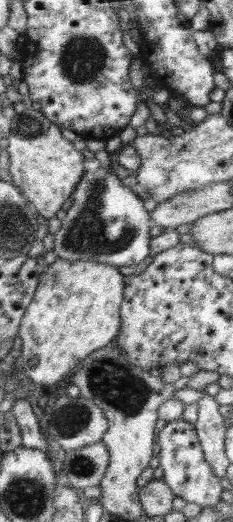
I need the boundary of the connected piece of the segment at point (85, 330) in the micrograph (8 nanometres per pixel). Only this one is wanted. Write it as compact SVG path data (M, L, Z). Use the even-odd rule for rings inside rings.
M58 258L52 264L46 264L38 277L38 287L28 305L17 335L22 340L21 352L16 356L18 367L26 375L40 383L45 389L59 391L71 371L90 352L106 347L118 335L121 327L120 307L124 301L125 275L118 266L96 261L67 261Z

